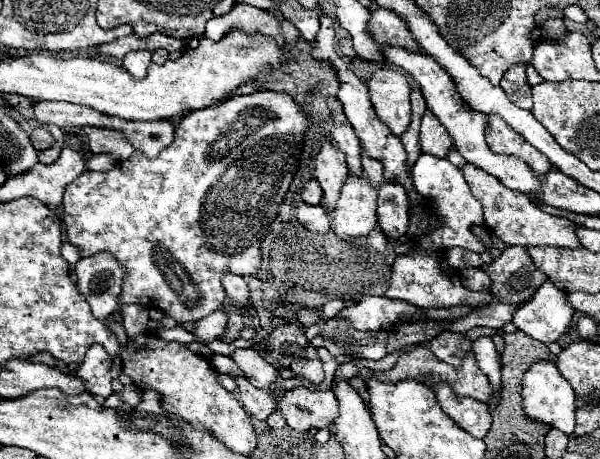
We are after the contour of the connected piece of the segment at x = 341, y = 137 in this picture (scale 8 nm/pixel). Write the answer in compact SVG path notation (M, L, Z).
M329 98L329 110L331 110L331 118L333 118L333 130L331 130L331 136L335 138L337 146L347 154L347 166L349 166L349 172L361 176L363 170L361 170L361 146L359 146L359 140L349 124L349 120L345 118L343 114L343 106L339 102L339 98Z

